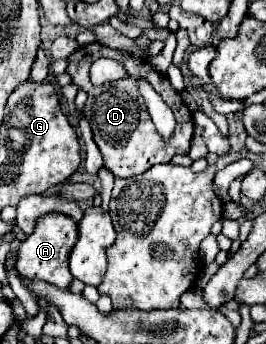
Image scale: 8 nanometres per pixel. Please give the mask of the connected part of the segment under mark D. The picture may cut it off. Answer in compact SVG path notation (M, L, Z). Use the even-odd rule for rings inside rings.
M97 42L93 44L87 44L87 46L79 46L69 58L67 58L67 74L71 76L73 84L79 86L81 90L87 92L87 102L85 102L85 108L83 108L83 114L85 118L89 120L91 124L91 130L93 130L93 140L95 144L99 146L99 152L103 156L103 162L105 162L105 168L109 172L113 172L115 176L119 178L129 178L129 176L137 176L145 170L149 170L153 164L163 164L163 162L171 162L171 158L175 154L187 154L189 152L189 146L191 146L191 138L193 138L193 120L191 120L191 112L187 110L187 106L183 108L183 102L181 102L181 96L177 94L177 90L169 84L169 80L165 78L165 74L159 74L155 72L145 60L139 58L133 58L125 52L119 52L119 50L111 50L111 48L105 48ZM99 58L113 58L117 62L121 62L127 72L131 74L131 78L127 80L119 80L119 82L113 82L113 84L107 84L105 88L99 88L95 90L95 86L91 84L89 80L89 66L99 60ZM135 78L147 78L151 82L151 86L163 96L165 104L169 104L169 108L175 112L175 118L177 118L177 126L175 126L175 132L173 132L173 138L171 142L163 142L161 136L155 132L153 124L151 124L151 118L145 110L145 104L137 92L137 86L135 86Z

